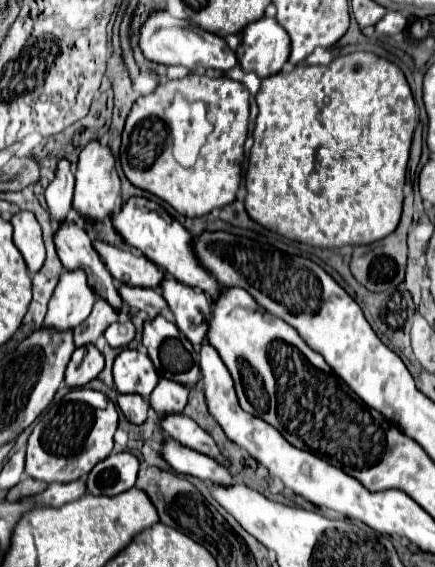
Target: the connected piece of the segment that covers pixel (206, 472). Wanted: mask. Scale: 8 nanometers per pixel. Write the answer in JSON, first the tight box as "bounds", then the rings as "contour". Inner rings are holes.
{"bounds":[162,438,236,484],"contour":[[[166,438],[162,446],[162,456],[178,474],[196,476],[210,484],[236,484],[236,476],[224,464],[192,448],[186,448],[176,440]]]}

